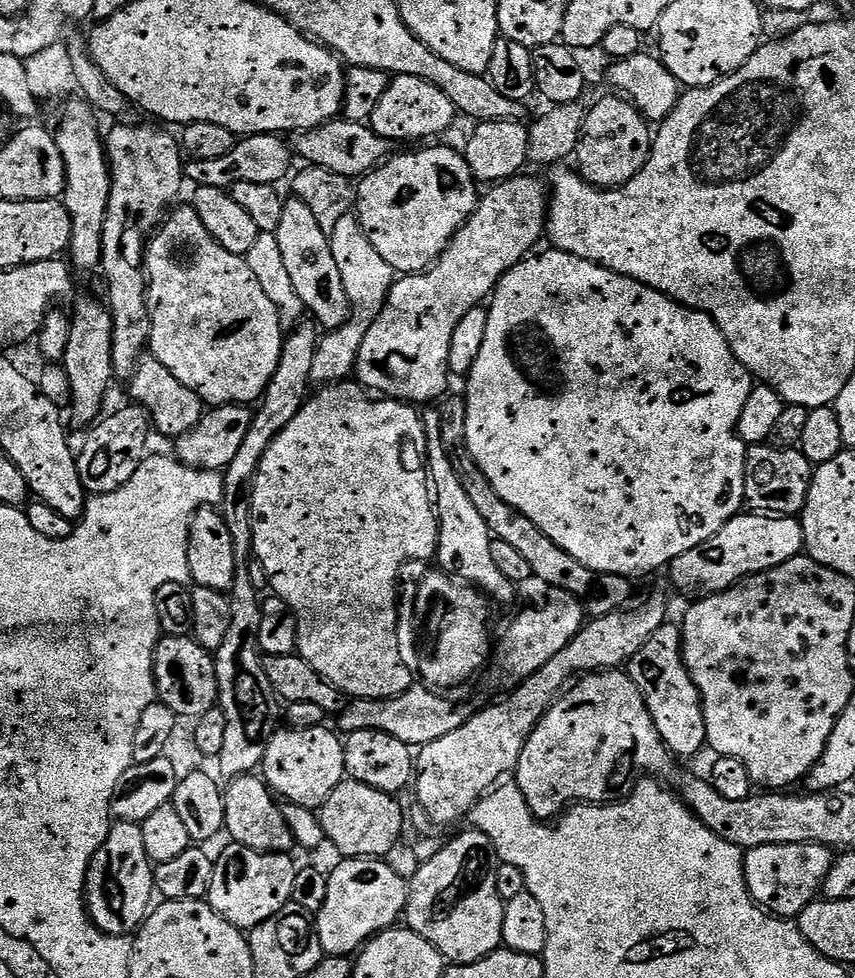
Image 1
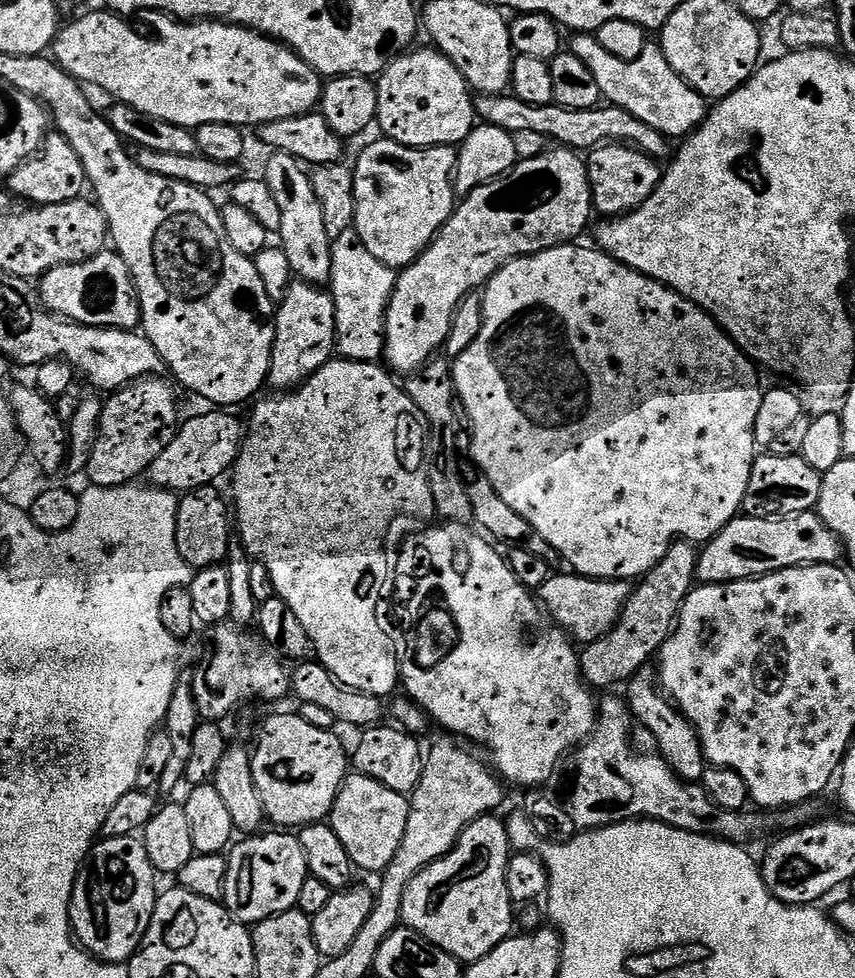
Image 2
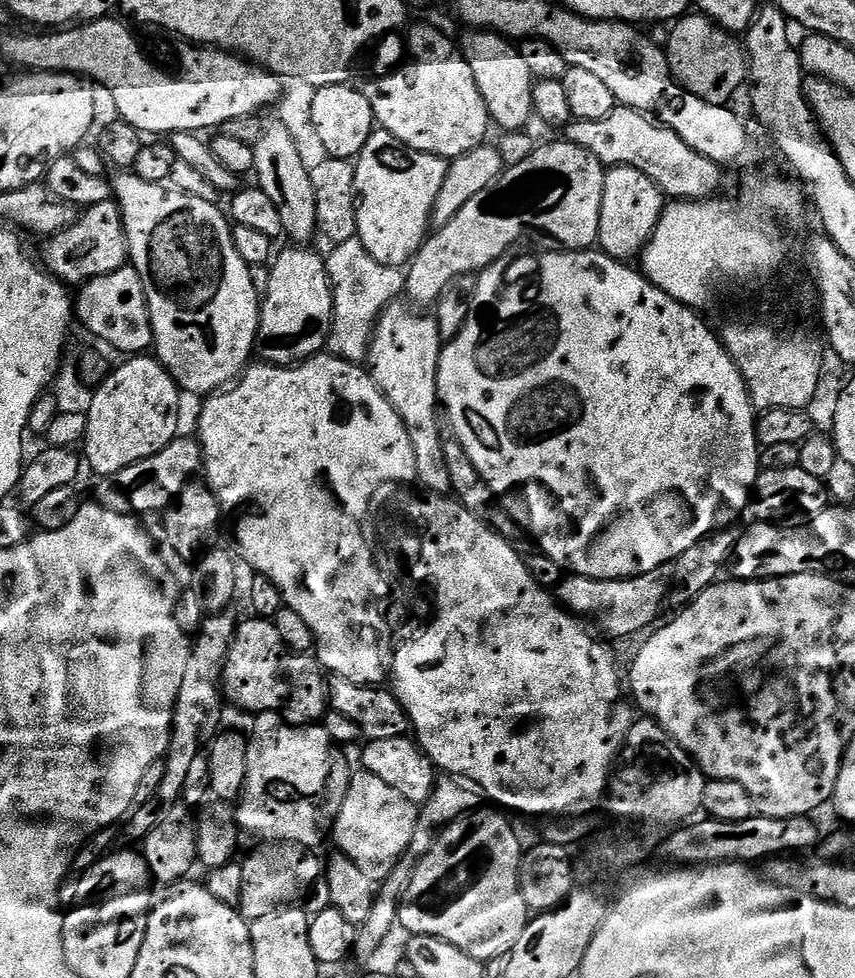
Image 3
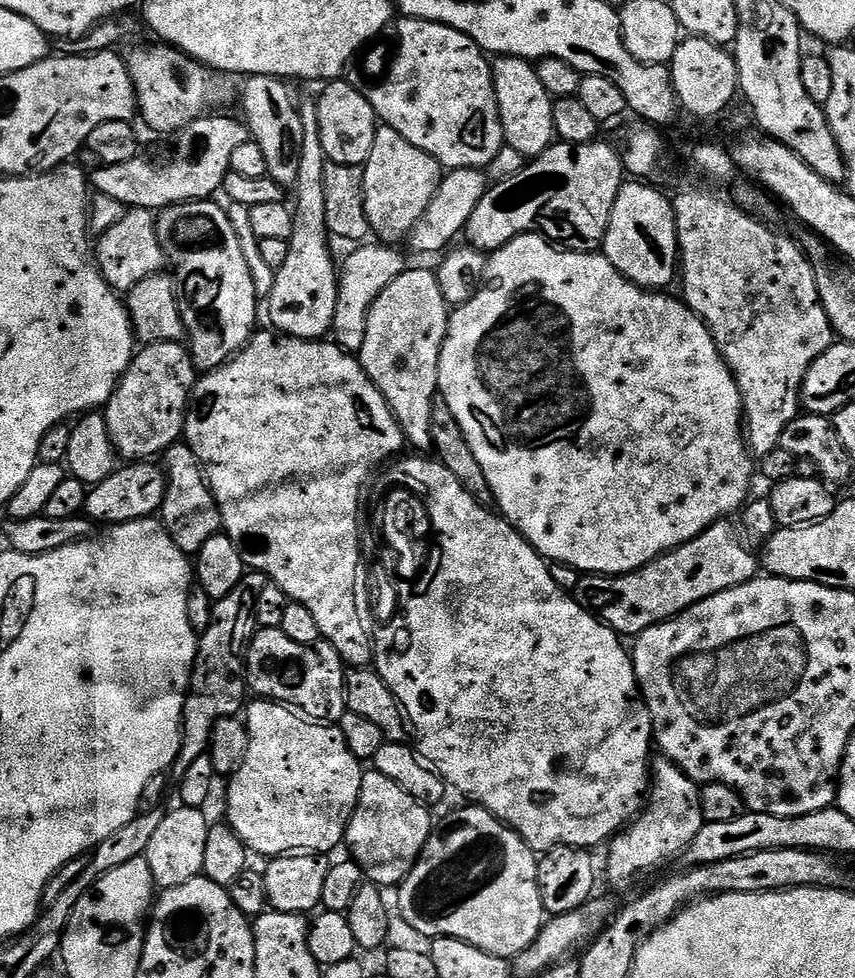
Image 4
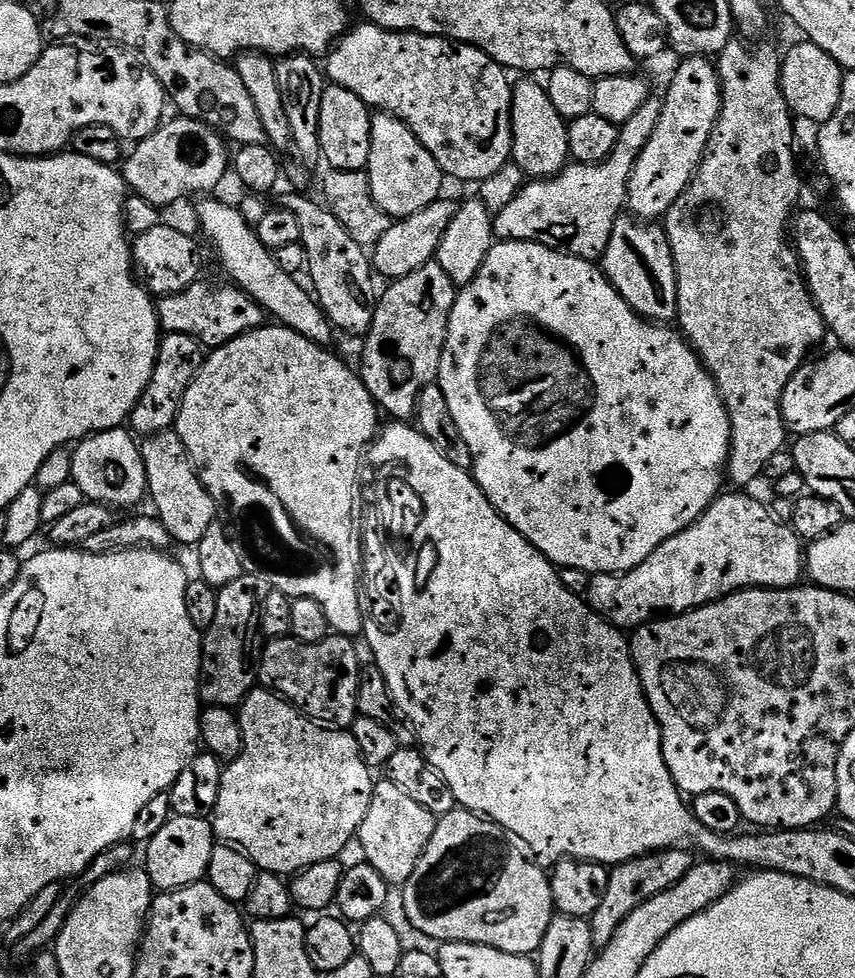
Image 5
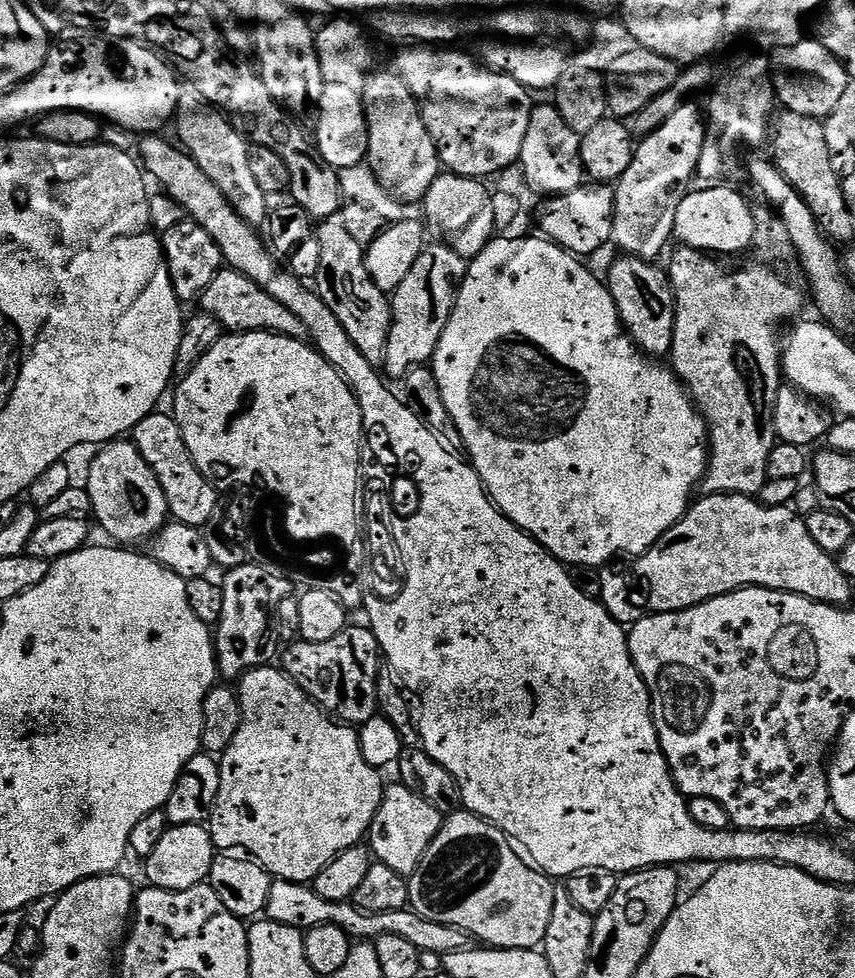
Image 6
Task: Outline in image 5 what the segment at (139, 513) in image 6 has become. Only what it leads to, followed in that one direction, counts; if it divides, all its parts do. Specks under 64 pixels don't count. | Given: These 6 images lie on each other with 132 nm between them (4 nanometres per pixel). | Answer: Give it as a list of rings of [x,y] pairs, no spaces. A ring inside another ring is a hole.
[[[127,427],[111,428],[85,436],[71,453],[71,481],[91,503],[103,503],[116,508],[118,504],[136,504],[147,497],[146,466],[142,462],[140,444]]]

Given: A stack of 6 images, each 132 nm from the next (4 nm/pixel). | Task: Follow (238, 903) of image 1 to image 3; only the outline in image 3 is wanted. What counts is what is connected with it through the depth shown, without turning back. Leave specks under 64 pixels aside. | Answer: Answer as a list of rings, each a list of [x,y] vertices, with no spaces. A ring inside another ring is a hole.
[[[268,842],[260,847],[264,848],[250,853],[248,860],[243,861],[242,898],[238,908],[249,922],[303,901],[322,876],[322,860],[315,851],[283,842]]]

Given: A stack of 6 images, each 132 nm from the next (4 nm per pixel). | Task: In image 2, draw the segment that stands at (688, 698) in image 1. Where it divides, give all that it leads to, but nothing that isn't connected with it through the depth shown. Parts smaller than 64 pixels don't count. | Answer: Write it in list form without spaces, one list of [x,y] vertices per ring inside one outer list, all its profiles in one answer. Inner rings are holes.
[[[648,666],[633,676],[626,688],[628,689],[628,696],[626,695],[628,711],[632,713],[632,719],[639,727],[641,724],[642,727],[648,728],[649,734],[656,739],[655,747],[659,755],[664,757],[667,764],[683,780],[703,781],[706,761],[700,745],[700,735],[696,733],[694,725],[680,713],[675,703],[657,687],[657,680],[657,673]]]

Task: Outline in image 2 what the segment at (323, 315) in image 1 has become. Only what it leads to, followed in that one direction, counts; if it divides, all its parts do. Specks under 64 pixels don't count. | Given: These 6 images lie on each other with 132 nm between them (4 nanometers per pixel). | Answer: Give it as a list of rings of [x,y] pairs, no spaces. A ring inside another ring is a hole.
[[[277,152],[269,157],[266,179],[270,194],[274,194],[282,209],[279,247],[289,259],[291,271],[303,283],[327,285],[332,278],[332,240],[326,234],[326,222],[322,222],[322,205],[318,203],[318,194],[314,194],[311,175],[301,161],[287,156],[285,152]]]

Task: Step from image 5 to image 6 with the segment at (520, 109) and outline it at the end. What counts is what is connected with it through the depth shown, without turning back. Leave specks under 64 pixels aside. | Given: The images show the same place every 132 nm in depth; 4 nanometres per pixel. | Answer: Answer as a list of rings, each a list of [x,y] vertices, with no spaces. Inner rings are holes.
[[[537,103],[533,107],[530,130],[526,132],[526,142],[522,142],[518,168],[524,171],[529,190],[543,198],[565,196],[585,183],[580,137],[566,126],[566,122],[562,122],[562,114],[558,114],[555,103]]]

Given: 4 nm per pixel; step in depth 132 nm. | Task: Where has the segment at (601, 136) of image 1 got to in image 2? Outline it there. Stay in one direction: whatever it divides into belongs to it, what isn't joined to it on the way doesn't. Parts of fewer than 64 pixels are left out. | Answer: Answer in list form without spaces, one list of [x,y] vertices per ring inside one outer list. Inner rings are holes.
[[[601,144],[587,153],[588,177],[592,187],[592,207],[604,218],[627,216],[638,206],[642,206],[660,184],[662,168],[645,152],[626,144]]]

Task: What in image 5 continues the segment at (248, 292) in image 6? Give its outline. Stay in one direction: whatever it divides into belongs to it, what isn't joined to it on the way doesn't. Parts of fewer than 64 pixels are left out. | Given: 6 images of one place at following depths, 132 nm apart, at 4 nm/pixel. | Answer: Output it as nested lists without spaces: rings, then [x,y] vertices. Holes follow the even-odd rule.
[[[197,282],[186,286],[176,294],[159,297],[156,314],[160,318],[161,329],[165,333],[177,332],[187,336],[195,336],[205,349],[220,348],[229,344],[234,338],[253,332],[256,328],[265,327],[266,313],[250,294],[231,282],[224,284],[204,284]]]

